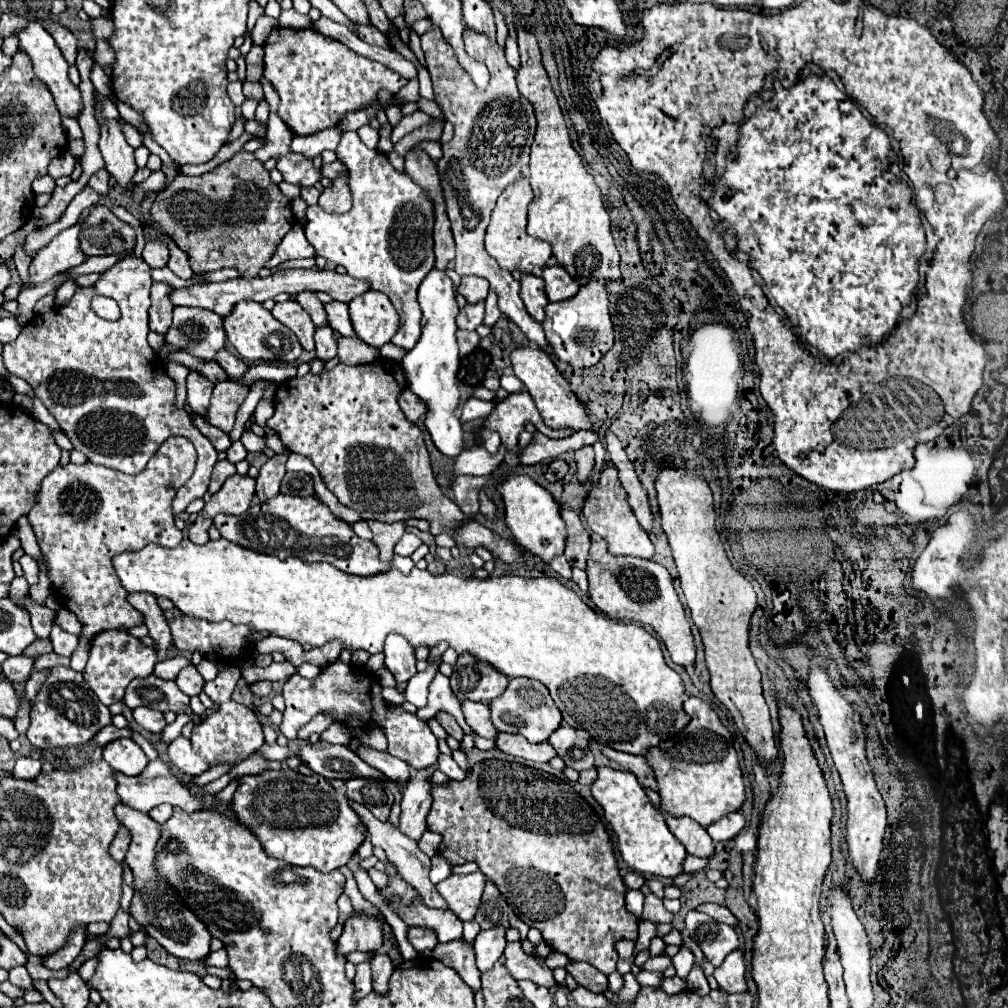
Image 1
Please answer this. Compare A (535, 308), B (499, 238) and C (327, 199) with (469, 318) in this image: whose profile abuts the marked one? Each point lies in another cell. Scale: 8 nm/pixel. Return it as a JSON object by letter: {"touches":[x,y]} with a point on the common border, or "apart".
{"A":"apart","B":"apart","C":"apart"}

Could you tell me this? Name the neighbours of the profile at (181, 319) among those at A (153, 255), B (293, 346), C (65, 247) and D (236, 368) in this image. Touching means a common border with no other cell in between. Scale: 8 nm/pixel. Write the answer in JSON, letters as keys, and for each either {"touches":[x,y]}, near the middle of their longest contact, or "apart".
{"A":"apart","B":{"touches":[224,329]},"C":"apart","D":{"touches":[216,353]}}

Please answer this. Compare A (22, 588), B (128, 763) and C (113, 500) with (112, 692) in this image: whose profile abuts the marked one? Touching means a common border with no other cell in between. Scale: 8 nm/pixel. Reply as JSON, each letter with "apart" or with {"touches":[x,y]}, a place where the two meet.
{"A":"apart","B":"apart","C":{"touches":[93,637]}}

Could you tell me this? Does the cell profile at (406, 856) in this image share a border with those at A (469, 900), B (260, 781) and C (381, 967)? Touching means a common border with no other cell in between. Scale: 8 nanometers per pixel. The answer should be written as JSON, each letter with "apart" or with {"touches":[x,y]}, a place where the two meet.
{"A":{"touches":[441,897]},"B":{"touches":[359,816]},"C":"apart"}

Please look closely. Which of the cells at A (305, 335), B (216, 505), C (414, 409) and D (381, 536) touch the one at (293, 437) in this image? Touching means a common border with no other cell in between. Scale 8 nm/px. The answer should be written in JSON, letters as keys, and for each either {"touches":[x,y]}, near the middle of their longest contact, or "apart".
{"A":"apart","B":"apart","C":{"touches":[400,407]},"D":{"touches":[385,521]}}

